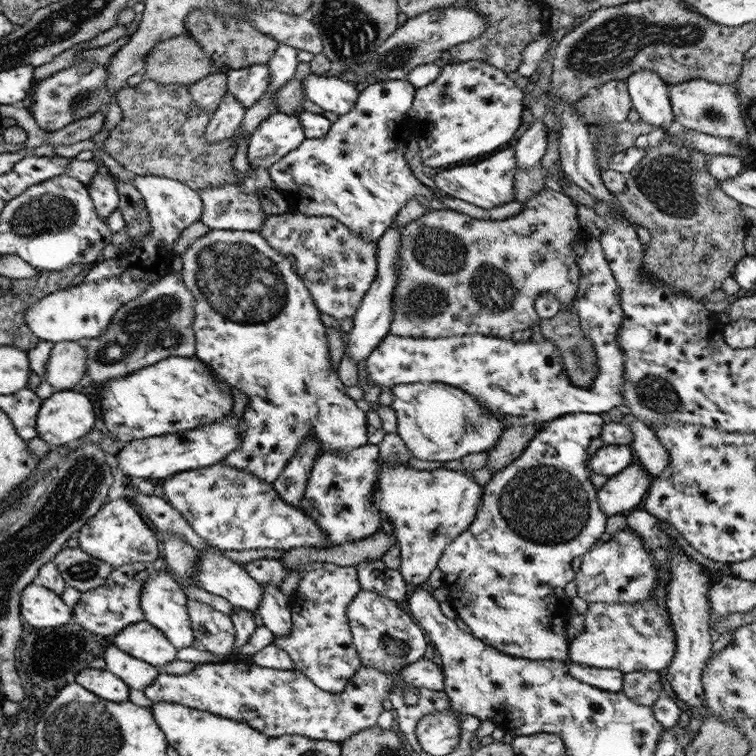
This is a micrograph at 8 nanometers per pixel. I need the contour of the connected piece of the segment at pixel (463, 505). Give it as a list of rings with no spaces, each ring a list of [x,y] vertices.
[[[379,459],[373,507],[381,520],[391,523],[400,552],[398,571],[409,588],[427,584],[429,573],[437,566],[442,551],[458,534],[467,530],[481,506],[483,488],[459,470],[439,467],[416,470],[405,463],[386,463]]]

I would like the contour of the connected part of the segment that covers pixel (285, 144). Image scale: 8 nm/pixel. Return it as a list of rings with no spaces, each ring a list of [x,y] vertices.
[[[274,112],[264,118],[254,131],[249,136],[246,152],[251,166],[268,168],[305,140],[296,114]]]

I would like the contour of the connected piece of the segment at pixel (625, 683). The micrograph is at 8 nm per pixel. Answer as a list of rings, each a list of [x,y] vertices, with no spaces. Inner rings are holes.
[[[635,671],[622,673],[620,691],[633,702],[650,707],[662,695],[662,685],[657,671]]]

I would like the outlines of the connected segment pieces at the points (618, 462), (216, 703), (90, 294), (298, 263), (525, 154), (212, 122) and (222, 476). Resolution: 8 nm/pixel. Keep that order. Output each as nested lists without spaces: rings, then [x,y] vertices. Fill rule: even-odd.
[[[603,445],[588,457],[587,466],[592,474],[611,477],[631,462],[632,453],[626,445]]]
[[[425,657],[410,662],[398,668],[396,675],[388,675],[375,667],[360,665],[353,676],[347,680],[344,689],[337,694],[328,693],[317,688],[304,674],[297,669],[275,670],[263,666],[257,666],[245,660],[226,660],[226,662],[196,663],[195,667],[186,674],[173,675],[160,670],[151,684],[142,688],[143,694],[151,702],[176,702],[197,710],[245,723],[253,730],[260,732],[269,738],[283,735],[299,735],[317,740],[329,742],[341,742],[360,730],[365,730],[376,724],[377,717],[383,712],[381,702],[388,698],[392,686],[397,682],[404,682],[409,686],[425,688],[427,690],[441,691],[444,687],[444,678],[439,664]]]
[[[134,175],[133,186],[142,196],[150,224],[149,232],[141,240],[128,241],[116,260],[94,262],[76,286],[52,292],[28,306],[24,321],[38,339],[58,343],[97,338],[120,306],[137,298],[153,279],[164,277],[168,272],[171,253],[166,250],[185,228],[201,216],[202,200],[197,191],[182,182],[159,175]]]
[[[295,212],[279,215],[267,215],[258,228],[263,240],[276,252],[284,256],[298,274],[301,283],[309,291],[316,309],[323,314],[333,316],[338,321],[353,317],[361,299],[376,276],[376,242],[363,240],[350,233],[338,220],[331,217],[305,216]]]
[[[533,120],[529,127],[519,136],[517,144],[513,146],[514,161],[516,166],[525,170],[540,162],[542,154],[545,153],[545,138],[547,138],[545,124]]]
[[[227,91],[218,102],[217,108],[211,113],[209,122],[203,131],[207,144],[217,144],[221,140],[232,139],[234,130],[245,114],[245,107]]]
[[[217,463],[195,470],[184,470],[164,479],[160,489],[167,502],[209,545],[225,550],[250,549],[292,550],[299,547],[325,547],[325,533],[311,518],[279,499],[272,483],[257,479],[246,470]]]

